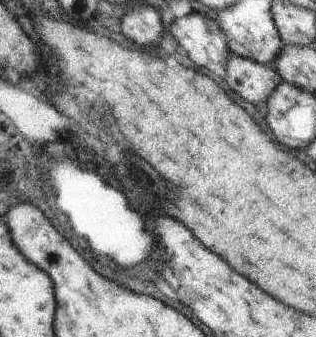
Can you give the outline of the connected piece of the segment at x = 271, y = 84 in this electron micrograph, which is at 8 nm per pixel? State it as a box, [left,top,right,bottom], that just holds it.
[225,55,282,108]

